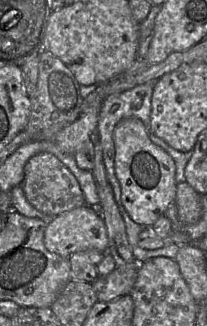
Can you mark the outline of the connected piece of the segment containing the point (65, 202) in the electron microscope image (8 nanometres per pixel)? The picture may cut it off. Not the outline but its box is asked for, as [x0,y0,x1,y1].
[20,152,86,218]

